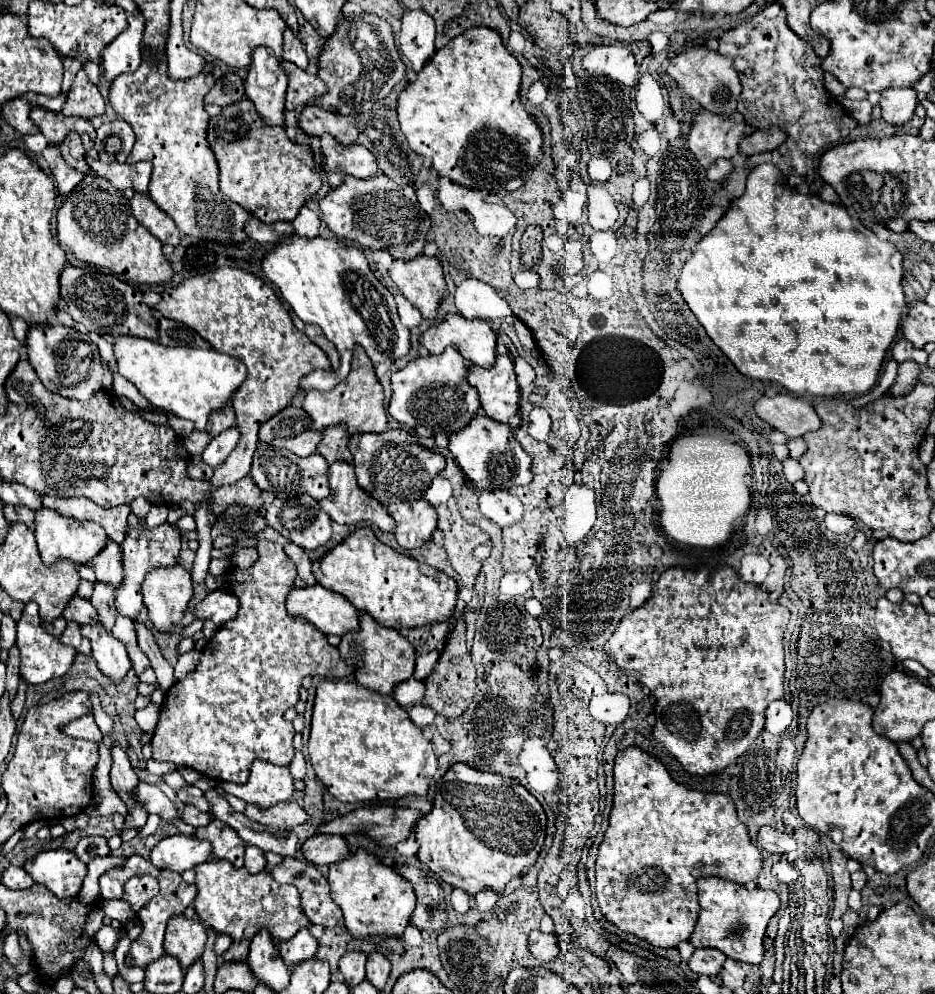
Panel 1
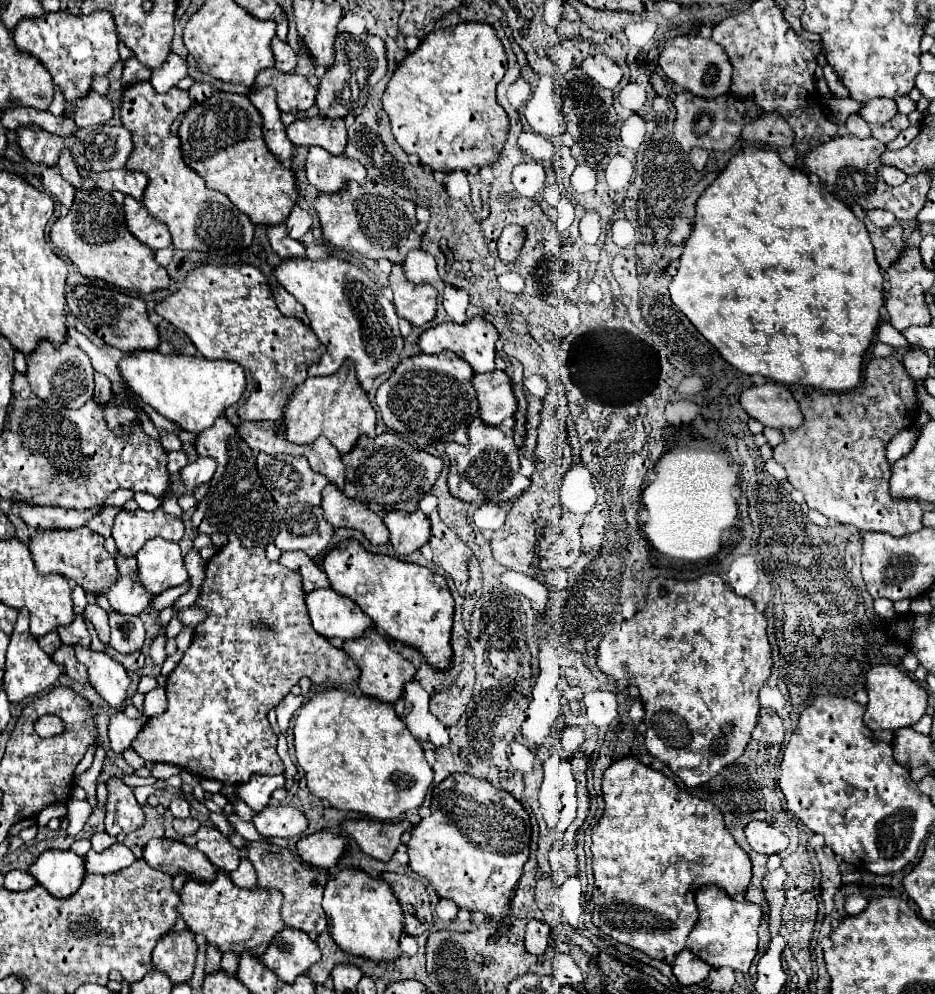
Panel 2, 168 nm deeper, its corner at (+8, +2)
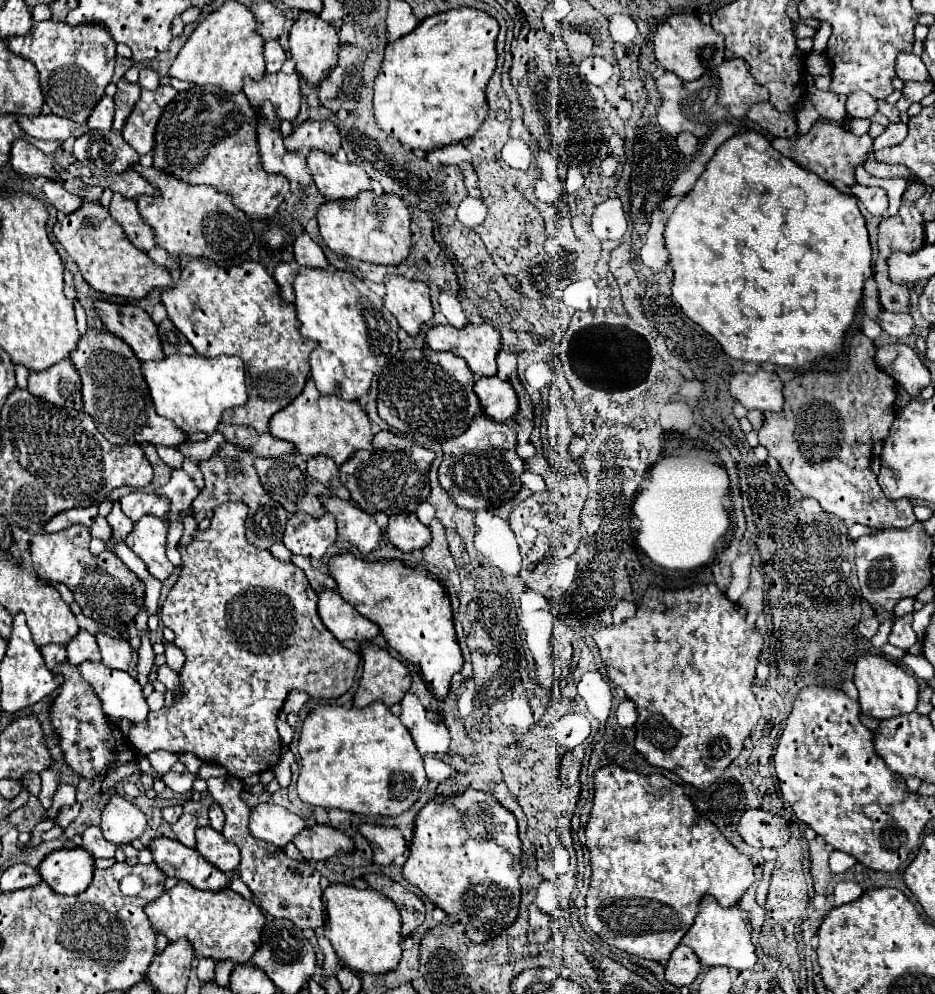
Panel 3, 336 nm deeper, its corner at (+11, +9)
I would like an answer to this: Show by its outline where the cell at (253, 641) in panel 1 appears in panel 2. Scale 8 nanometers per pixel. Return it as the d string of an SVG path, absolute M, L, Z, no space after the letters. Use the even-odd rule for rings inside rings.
M229 534L227 538L229 542L207 562L205 580L195 602L197 608L207 612L207 618L195 626L191 646L167 678L169 708L165 714L149 718L131 746L145 762L169 762L199 778L215 778L223 784L245 784L253 774L283 774L283 762L275 750L277 734L267 720L269 710L305 676L317 686L339 686L357 680L359 668L345 650L331 646L327 638L313 630L299 572L271 562L263 548L247 550L237 536Z

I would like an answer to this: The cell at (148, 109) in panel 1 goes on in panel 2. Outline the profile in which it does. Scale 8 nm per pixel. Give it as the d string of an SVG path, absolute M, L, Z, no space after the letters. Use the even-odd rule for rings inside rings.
M137 82L121 94L121 122L131 132L135 152L127 160L127 170L139 170L149 176L149 186L143 196L143 204L151 216L165 222L171 232L173 246L179 250L197 250L207 254L241 252L253 242L255 226L251 220L237 212L231 200L215 190L209 190L201 176L197 176L181 158L181 144L177 132L173 132L175 118L191 106L189 94L179 88L171 88L167 94L153 90L149 82ZM223 246L223 248L217 248ZM229 246L243 248L229 248Z

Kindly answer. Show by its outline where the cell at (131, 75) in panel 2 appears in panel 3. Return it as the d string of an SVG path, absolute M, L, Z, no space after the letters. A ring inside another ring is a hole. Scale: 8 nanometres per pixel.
M124 77L118 81L116 85L116 95L114 95L114 105L116 105L116 115L114 115L114 129L122 129L126 117L130 115L130 109L136 105L138 97L140 97L140 83L130 83Z

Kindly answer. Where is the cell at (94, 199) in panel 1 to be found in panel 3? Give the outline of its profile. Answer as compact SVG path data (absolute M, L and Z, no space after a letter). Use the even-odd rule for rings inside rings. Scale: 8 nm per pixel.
M82 199L82 207L56 221L52 229L58 243L78 265L82 277L100 293L142 299L154 287L170 287L172 277L166 267L156 265L142 249L134 247L124 229L114 221L110 211L98 201Z

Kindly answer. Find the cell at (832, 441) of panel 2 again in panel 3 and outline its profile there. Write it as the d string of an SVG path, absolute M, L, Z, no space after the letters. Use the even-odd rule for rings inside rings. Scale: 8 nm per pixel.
M856 335L846 349L842 359L842 369L828 373L828 371L810 371L796 375L790 383L784 385L784 411L782 413L764 413L764 425L758 431L760 445L768 449L768 453L780 463L792 485L804 495L816 499L824 511L838 515L844 521L854 521L860 525L868 525L872 529L906 529L910 527L916 517L912 511L912 503L908 499L890 501L884 497L876 475L870 469L872 459L872 445L888 437L888 431L896 419L896 381L882 373L876 365L876 343L866 335Z

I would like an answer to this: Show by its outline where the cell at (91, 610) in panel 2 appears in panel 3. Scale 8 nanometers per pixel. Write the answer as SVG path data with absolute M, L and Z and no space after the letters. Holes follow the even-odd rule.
M96 633L96 641L98 641L100 653L102 653L104 665L110 665L112 669L122 669L122 671L128 669L132 647L126 641L114 639L106 633Z

